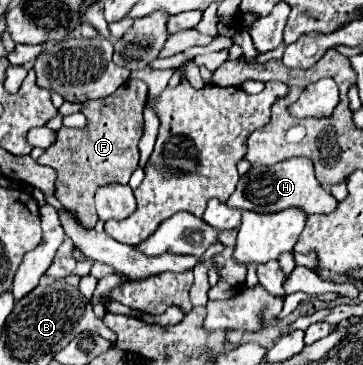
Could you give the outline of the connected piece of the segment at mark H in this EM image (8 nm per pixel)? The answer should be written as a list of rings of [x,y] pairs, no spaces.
[[[290,158],[272,166],[252,166],[238,182],[234,194],[226,202],[230,208],[274,214],[286,208],[300,208],[306,214],[328,214],[336,208],[336,200],[330,192],[326,192],[316,176],[314,166],[306,158]]]

